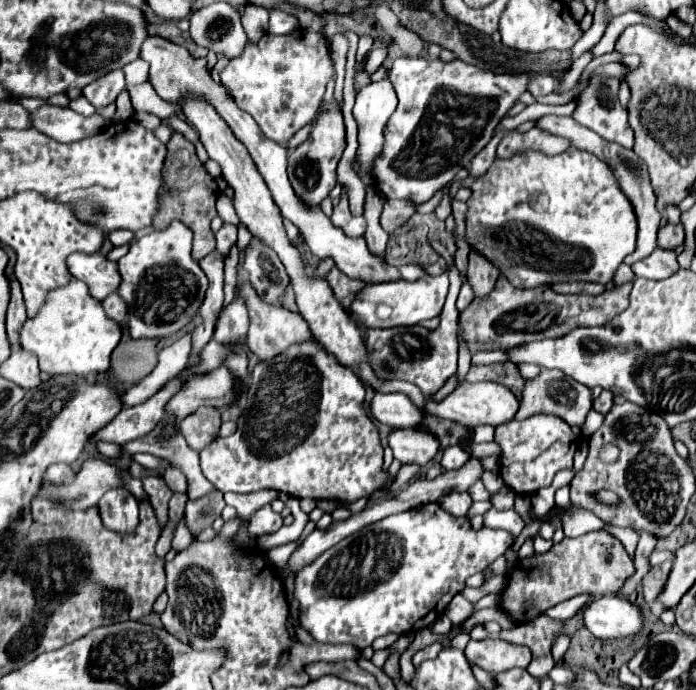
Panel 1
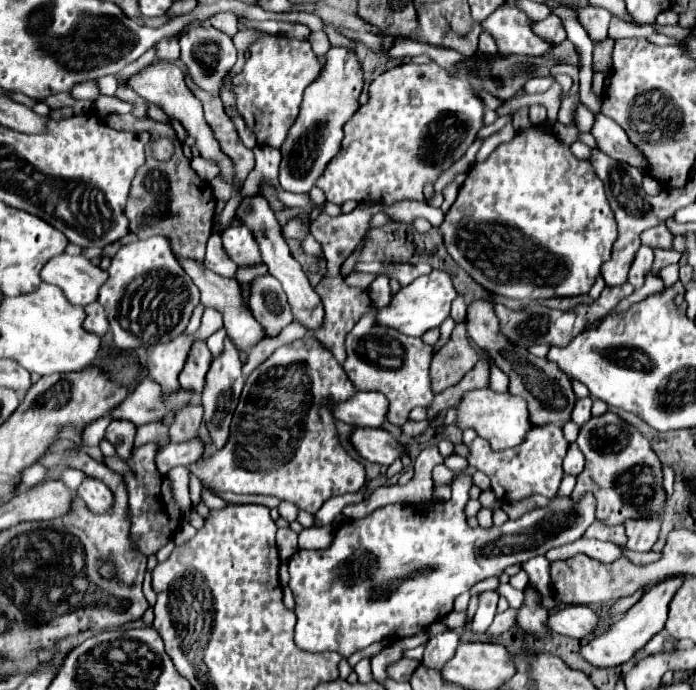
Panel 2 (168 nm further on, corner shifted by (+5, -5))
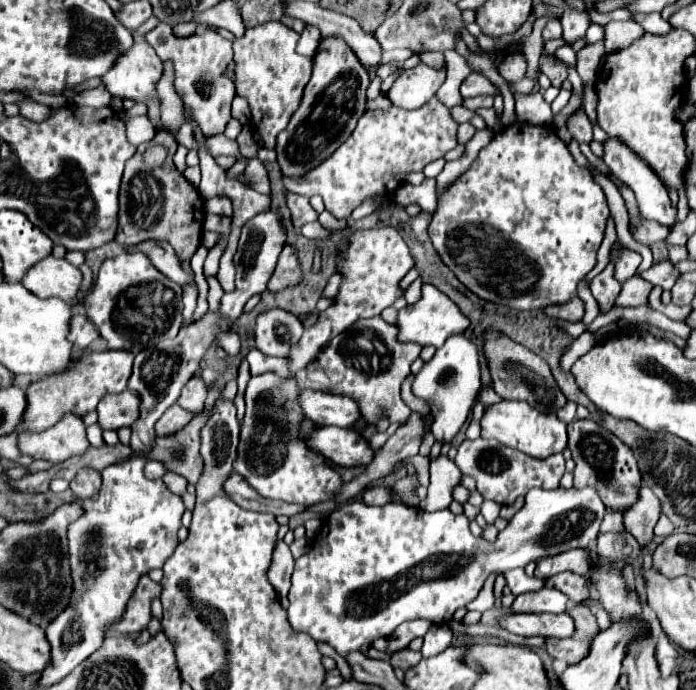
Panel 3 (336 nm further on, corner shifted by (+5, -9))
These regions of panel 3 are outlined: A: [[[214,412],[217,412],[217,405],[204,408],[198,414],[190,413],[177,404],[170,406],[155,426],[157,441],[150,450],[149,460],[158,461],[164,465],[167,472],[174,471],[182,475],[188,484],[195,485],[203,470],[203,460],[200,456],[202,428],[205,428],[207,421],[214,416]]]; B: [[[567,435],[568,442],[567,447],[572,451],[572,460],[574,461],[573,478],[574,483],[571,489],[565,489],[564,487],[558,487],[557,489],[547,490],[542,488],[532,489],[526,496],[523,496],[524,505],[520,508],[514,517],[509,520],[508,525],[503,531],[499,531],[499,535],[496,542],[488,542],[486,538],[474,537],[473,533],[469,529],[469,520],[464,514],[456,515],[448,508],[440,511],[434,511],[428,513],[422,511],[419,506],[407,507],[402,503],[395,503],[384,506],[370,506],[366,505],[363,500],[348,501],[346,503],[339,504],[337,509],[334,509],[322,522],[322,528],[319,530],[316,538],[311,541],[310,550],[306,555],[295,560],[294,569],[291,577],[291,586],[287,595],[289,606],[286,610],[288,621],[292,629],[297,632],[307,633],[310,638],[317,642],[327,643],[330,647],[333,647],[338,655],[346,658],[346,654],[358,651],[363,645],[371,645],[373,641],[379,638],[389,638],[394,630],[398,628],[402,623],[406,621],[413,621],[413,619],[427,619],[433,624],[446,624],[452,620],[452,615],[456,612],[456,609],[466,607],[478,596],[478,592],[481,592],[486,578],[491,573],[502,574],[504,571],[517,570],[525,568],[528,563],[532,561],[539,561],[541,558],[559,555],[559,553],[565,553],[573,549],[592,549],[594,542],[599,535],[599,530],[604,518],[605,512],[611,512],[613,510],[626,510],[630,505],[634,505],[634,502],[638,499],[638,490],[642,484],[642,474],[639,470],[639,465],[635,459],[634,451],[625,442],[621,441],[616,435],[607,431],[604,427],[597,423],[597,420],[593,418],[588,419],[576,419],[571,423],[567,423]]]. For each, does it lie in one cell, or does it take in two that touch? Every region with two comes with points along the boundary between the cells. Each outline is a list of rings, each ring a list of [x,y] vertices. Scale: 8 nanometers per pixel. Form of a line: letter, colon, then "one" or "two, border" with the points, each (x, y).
A: two, border (195, 414), (182, 428), (165, 436), (157, 437)
B: two, border (573, 487), (592, 487), (597, 492), (606, 511)

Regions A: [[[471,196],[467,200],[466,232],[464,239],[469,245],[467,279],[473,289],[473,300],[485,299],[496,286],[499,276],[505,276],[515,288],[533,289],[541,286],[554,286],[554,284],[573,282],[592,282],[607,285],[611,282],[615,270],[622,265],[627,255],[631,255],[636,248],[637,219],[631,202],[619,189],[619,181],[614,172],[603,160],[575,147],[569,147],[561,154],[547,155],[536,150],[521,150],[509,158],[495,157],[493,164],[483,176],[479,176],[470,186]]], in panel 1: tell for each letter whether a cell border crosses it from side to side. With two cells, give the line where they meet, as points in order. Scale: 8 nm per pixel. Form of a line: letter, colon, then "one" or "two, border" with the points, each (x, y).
A: two, border (470, 251), (477, 252), (492, 263), (500, 274)

